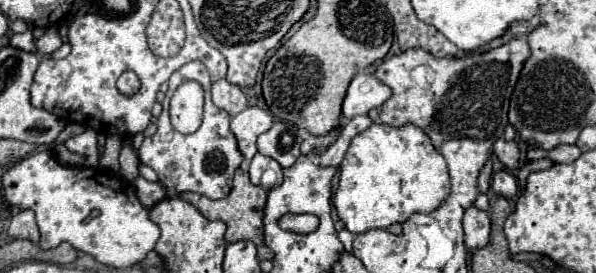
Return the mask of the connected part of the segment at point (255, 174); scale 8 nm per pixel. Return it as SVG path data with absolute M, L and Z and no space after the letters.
M256 153L254 159L252 159L252 163L250 163L250 181L252 181L254 185L260 185L262 173L264 173L268 167L276 171L276 185L280 185L280 183L282 183L282 167L280 167L274 159L264 157L264 155L260 155L260 153Z

